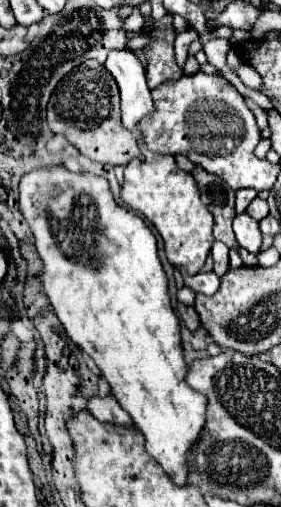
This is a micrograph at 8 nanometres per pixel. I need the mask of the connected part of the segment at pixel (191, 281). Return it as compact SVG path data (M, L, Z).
M199 272L195 276L187 276L183 274L183 280L185 280L185 286L191 288L193 292L202 293L206 296L212 296L219 289L219 282L221 278L215 276L215 272Z

